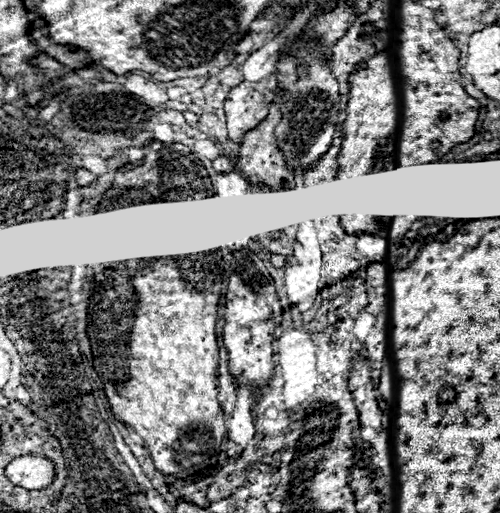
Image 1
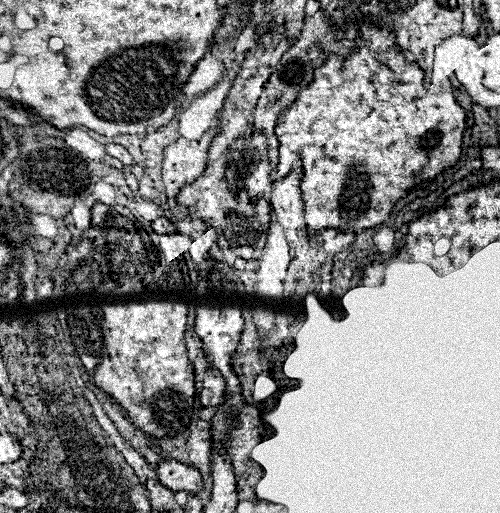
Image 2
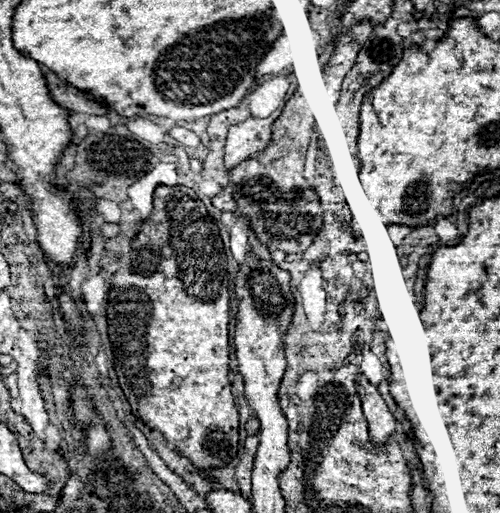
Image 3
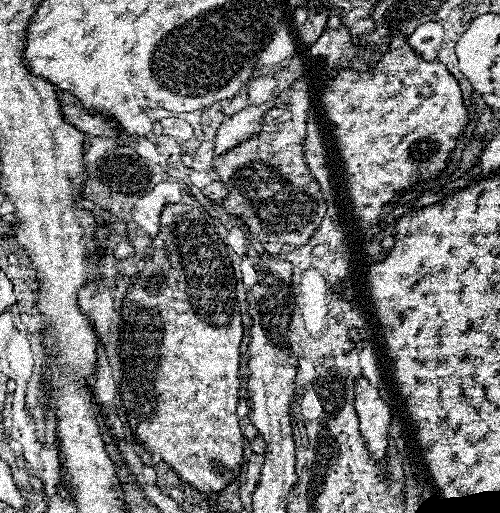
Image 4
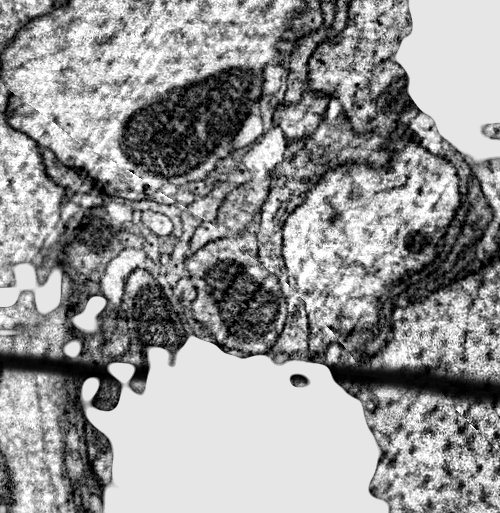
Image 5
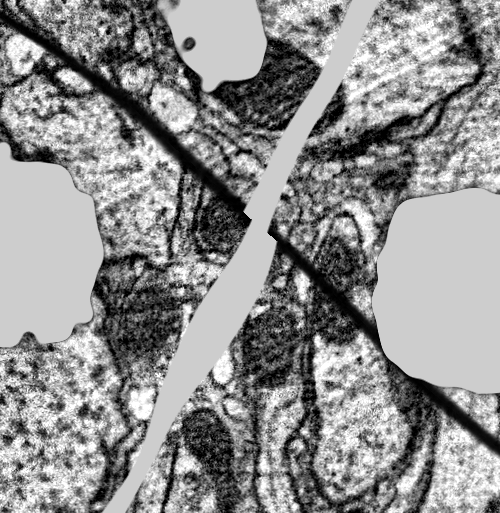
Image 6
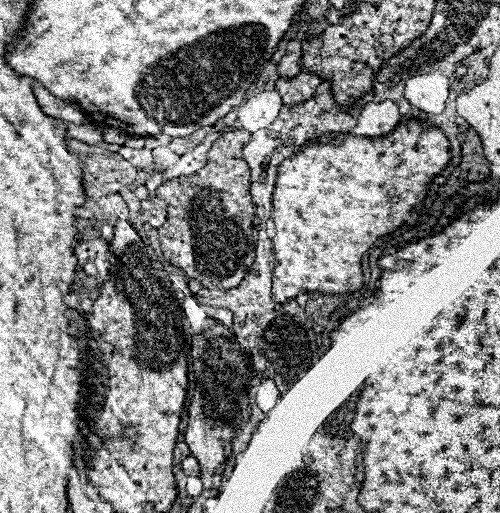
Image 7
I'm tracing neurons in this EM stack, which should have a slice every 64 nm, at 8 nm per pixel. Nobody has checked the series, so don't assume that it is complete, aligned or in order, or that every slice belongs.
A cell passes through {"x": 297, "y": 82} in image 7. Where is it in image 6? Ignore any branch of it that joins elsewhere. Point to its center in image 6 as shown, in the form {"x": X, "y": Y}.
{"x": 135, "y": 78}

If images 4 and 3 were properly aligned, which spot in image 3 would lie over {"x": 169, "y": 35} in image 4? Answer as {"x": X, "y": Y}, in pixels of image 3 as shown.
{"x": 174, "y": 44}

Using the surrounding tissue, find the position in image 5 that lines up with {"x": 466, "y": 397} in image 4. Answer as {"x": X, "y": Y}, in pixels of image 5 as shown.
{"x": 468, "y": 457}

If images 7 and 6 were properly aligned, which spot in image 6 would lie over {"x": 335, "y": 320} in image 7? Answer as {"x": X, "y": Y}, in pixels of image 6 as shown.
{"x": 102, "y": 292}

